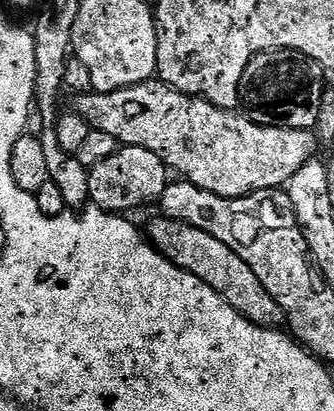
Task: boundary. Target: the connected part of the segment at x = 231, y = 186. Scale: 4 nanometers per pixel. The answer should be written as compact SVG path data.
M160 81L131 85L127 89L119 89L118 91L91 90L85 95L73 95L70 100L70 103L67 103L68 110L79 113L79 117L83 117L83 121L87 121L90 131L107 133L108 136L114 138L117 145L123 147L138 147L139 149L147 149L147 153L155 153L155 157L159 157L159 161L163 161L174 176L180 177L184 182L190 183L191 185L199 185L199 189L207 189L207 193L215 193L224 199L244 199L250 195L254 195L256 191L275 191L284 188L286 184L288 184L291 176L295 173L299 173L299 169L303 169L303 165L307 165L307 161L318 154L316 134L314 134L313 131L260 127L258 123L251 122L244 114L238 113L237 111L224 111L215 105L211 105L207 101L196 99L194 95L179 93L175 88L168 87L166 83Z

